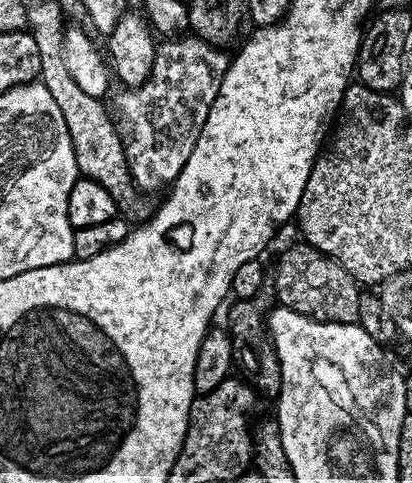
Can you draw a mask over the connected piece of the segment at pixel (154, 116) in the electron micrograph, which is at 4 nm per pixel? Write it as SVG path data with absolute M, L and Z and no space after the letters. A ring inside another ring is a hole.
M174 35L169 39L157 42L154 50L154 62L150 76L143 85L127 88L126 93L118 97L118 113L116 125L120 130L126 147L126 161L130 165L130 174L134 184L143 191L150 189L165 190L188 163L188 155L192 155L192 147L196 147L196 139L200 139L200 131L204 127L204 119L208 119L208 111L212 111L212 103L220 91L220 83L231 63L223 50L217 45L210 45L193 35Z

